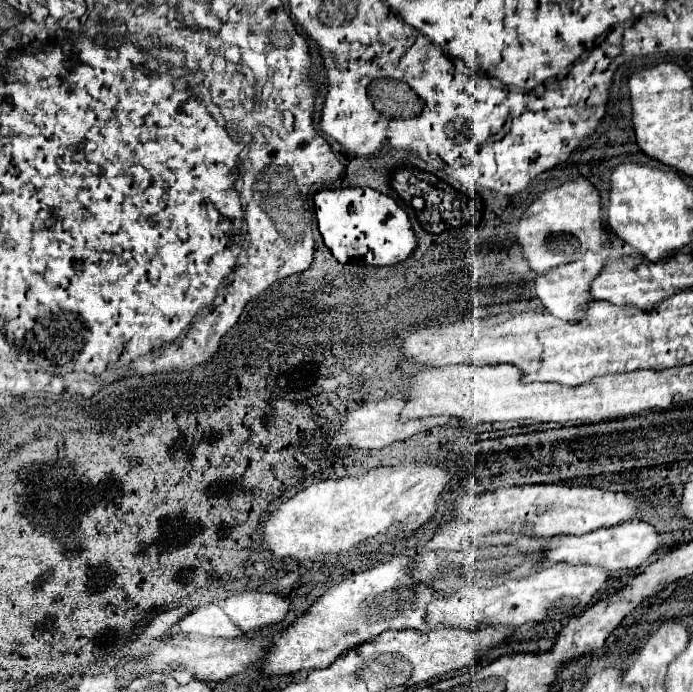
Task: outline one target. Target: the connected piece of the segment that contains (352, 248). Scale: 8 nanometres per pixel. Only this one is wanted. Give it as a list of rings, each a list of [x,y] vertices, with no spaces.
[[[322,189],[314,197],[314,207],[324,243],[340,263],[364,259],[372,267],[392,267],[404,263],[418,247],[408,213],[392,197],[374,189]]]

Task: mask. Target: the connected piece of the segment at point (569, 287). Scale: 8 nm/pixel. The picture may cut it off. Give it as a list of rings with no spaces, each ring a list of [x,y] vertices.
[[[588,251],[582,259],[568,263],[568,265],[562,265],[560,269],[552,269],[552,273],[538,277],[536,293],[538,293],[538,299],[544,303],[546,311],[552,313],[554,317],[560,317],[566,321],[582,321],[584,311],[588,309],[588,303],[594,301],[594,297],[590,295],[590,285],[600,275],[600,271],[608,263],[608,259],[610,257],[606,251],[602,251],[602,253]]]

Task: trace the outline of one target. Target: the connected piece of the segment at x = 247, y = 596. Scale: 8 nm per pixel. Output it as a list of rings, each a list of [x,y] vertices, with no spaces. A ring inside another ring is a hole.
[[[248,591],[240,595],[232,595],[224,601],[224,611],[240,629],[246,633],[254,633],[262,627],[278,625],[288,615],[288,601],[278,597],[276,593],[260,593]]]

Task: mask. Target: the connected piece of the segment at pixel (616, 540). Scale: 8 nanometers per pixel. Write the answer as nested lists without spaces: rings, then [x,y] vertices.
[[[624,521],[620,525],[602,527],[586,535],[560,535],[548,541],[544,549],[544,561],[574,563],[574,565],[598,565],[602,569],[636,569],[640,567],[660,545],[664,545],[664,533],[656,533],[650,523]]]

